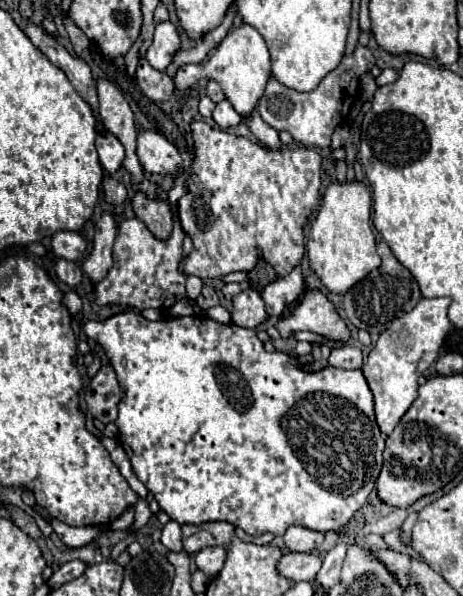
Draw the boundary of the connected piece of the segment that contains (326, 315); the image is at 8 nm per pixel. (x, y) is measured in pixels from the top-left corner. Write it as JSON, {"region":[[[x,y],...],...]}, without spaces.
{"region":[[[313,290],[305,292],[293,314],[289,314],[287,318],[273,318],[273,320],[275,328],[281,332],[283,338],[289,338],[299,330],[309,330],[325,338],[343,340],[343,342],[349,340],[349,328],[339,318],[335,306],[321,292]]]}

